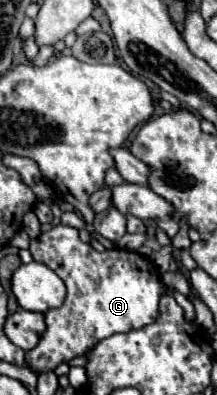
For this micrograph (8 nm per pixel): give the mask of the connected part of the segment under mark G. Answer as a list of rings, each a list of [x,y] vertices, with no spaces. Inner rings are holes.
[[[56,225],[50,231],[42,233],[38,239],[32,239],[30,253],[34,261],[44,263],[50,267],[66,285],[68,295],[62,307],[52,309],[46,313],[46,331],[38,343],[36,349],[26,353],[26,365],[34,371],[54,371],[60,363],[68,363],[74,357],[80,357],[96,347],[98,341],[108,339],[116,333],[128,333],[134,329],[140,329],[144,325],[150,325],[158,319],[158,301],[168,291],[162,277],[158,275],[154,263],[136,251],[128,249],[106,249],[104,253],[98,253],[90,247],[90,243],[84,243],[78,235],[78,229],[68,225]]]

